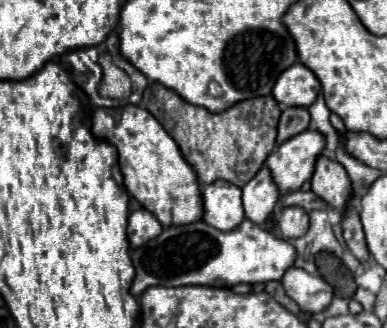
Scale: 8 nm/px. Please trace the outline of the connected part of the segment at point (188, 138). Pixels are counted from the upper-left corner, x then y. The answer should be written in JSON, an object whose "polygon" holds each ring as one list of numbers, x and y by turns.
{"polygon":[[152,82,144,90,142,106,164,126,164,130,176,140,184,158,198,174,200,184,212,184,214,180,226,180,236,186,246,186,262,168,266,156,276,146,276,126,280,118,280,106,272,96,258,96,242,100,224,112,208,112,202,106,188,104,174,90]]}

